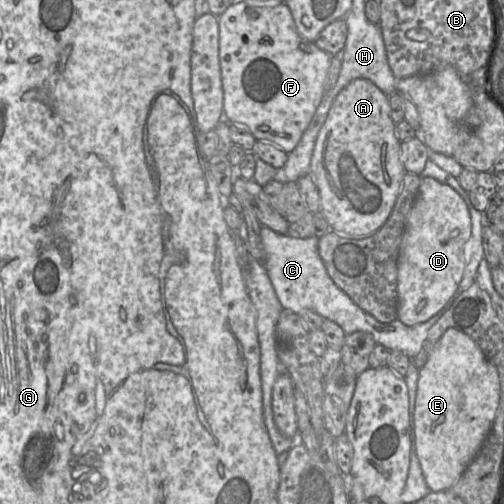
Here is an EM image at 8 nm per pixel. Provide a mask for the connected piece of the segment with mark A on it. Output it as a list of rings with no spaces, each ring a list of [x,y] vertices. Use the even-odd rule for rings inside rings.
[[[357,78],[335,97],[314,145],[309,175],[320,194],[320,211],[331,231],[364,238],[379,230],[389,218],[400,193],[406,171],[400,160],[400,143],[390,116],[389,96],[373,82]]]

